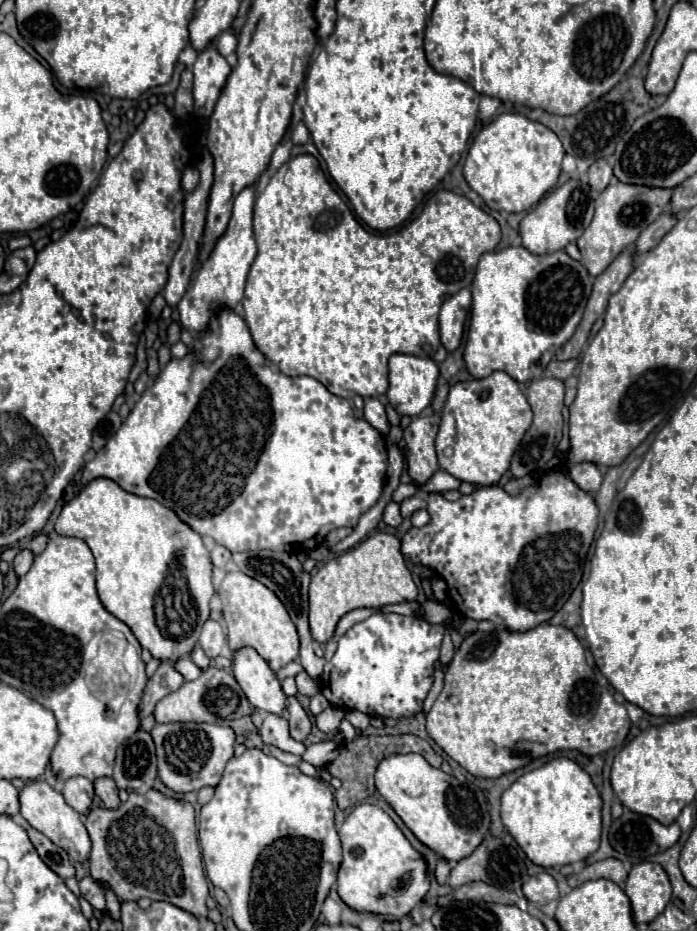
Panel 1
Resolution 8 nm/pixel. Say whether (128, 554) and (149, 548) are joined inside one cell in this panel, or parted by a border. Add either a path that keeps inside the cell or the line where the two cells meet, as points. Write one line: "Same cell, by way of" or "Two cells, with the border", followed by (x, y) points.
Same cell, by way of (138, 555)

